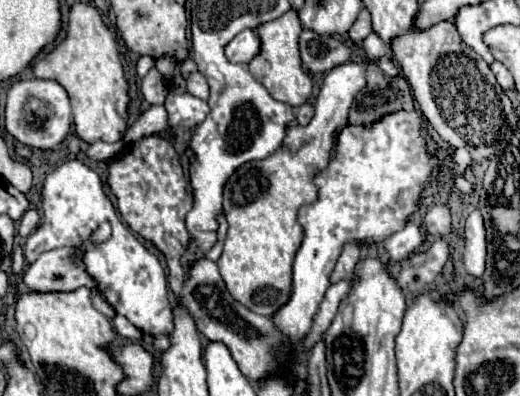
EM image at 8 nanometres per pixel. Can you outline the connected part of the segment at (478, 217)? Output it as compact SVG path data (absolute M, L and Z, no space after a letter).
M472 210L466 218L464 226L464 268L472 276L482 276L484 272L484 260L486 260L486 230L480 210Z

